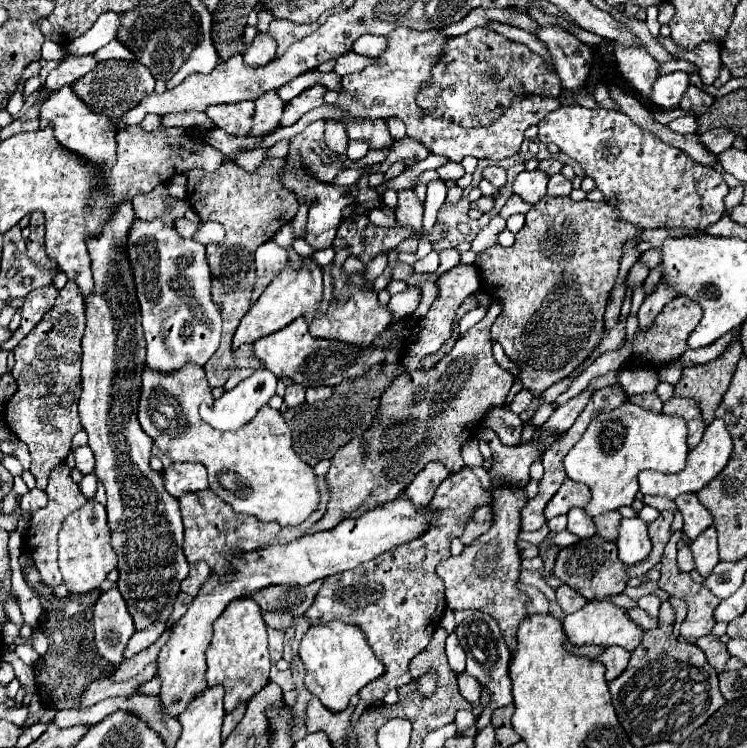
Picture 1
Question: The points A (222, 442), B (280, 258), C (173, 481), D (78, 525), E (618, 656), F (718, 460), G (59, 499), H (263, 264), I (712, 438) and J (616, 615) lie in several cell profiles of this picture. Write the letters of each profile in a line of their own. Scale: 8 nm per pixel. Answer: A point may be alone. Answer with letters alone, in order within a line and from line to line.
A
B H
C
D
E
F I
G
J

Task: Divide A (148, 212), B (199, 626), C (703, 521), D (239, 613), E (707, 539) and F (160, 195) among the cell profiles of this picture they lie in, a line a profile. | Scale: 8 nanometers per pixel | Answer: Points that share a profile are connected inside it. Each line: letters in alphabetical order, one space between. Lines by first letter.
A F
B
C
D
E

